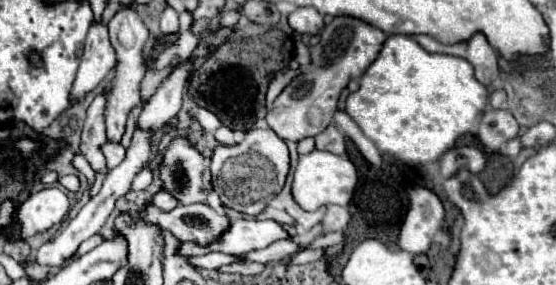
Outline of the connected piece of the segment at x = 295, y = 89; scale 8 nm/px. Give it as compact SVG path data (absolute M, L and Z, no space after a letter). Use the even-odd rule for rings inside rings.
M334 17L334 21L322 29L320 43L316 47L310 47L310 65L300 71L274 101L274 107L266 115L268 125L284 141L316 137L330 125L336 113L340 93L346 89L348 81L362 77L368 65L376 59L384 39L386 33L360 19Z

